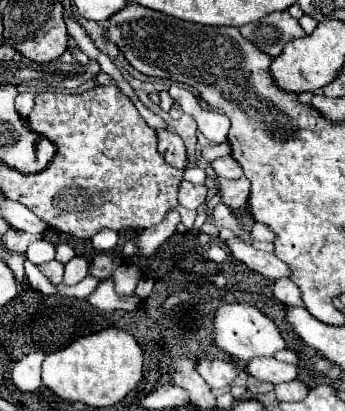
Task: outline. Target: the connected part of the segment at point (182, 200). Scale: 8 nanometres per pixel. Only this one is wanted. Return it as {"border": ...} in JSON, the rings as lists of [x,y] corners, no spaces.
{"border":[[[182,181],[178,191],[178,203],[186,209],[198,209],[202,203],[206,203],[208,189],[204,185],[192,185],[188,181]]]}

